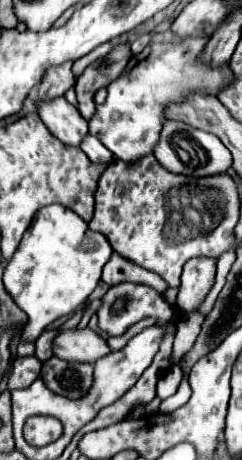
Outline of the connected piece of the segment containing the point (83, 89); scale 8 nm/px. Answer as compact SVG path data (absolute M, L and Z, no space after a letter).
M122 45L122 49L114 49L114 53L110 53L110 57L102 59L102 61L96 61L94 65L88 65L86 71L76 79L78 109L80 109L80 115L86 121L92 119L92 115L96 111L94 93L100 87L106 87L110 81L114 81L124 71L130 57L132 57L130 45Z

